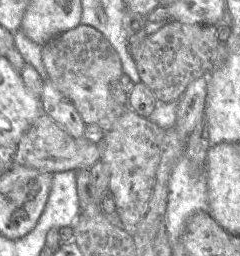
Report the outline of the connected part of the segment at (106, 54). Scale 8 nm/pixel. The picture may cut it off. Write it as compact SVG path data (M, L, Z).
M79 24L69 29L46 44L42 45L41 57L48 78L75 106L85 124L96 124L104 131L108 131L129 107L118 103L110 92L110 84L119 82L123 74L122 64L117 51L110 41L97 29L90 25Z

